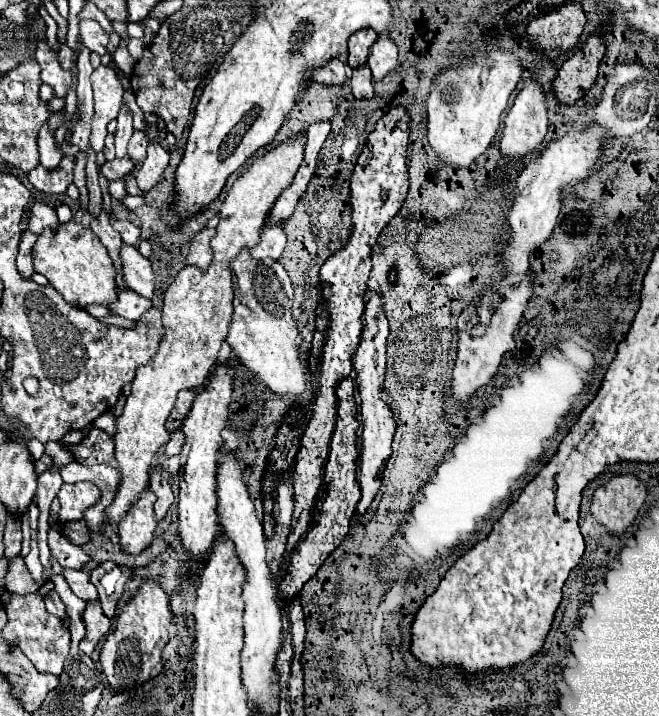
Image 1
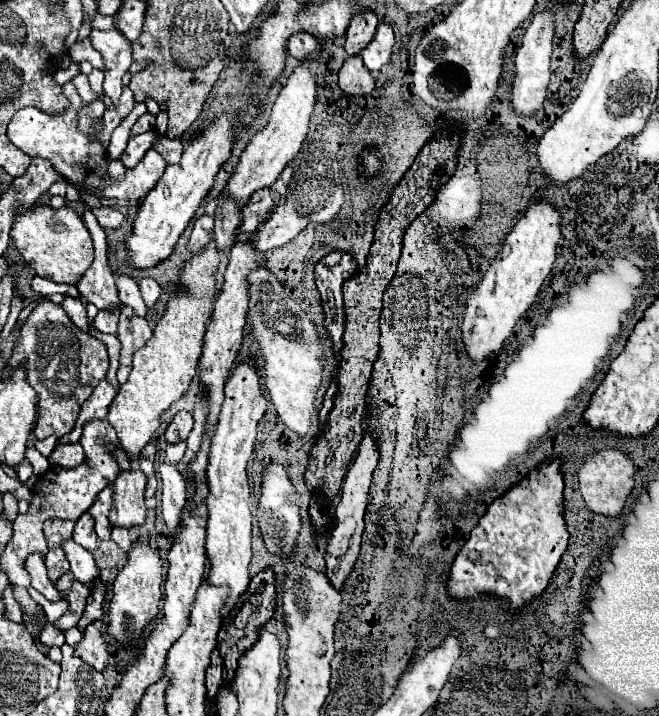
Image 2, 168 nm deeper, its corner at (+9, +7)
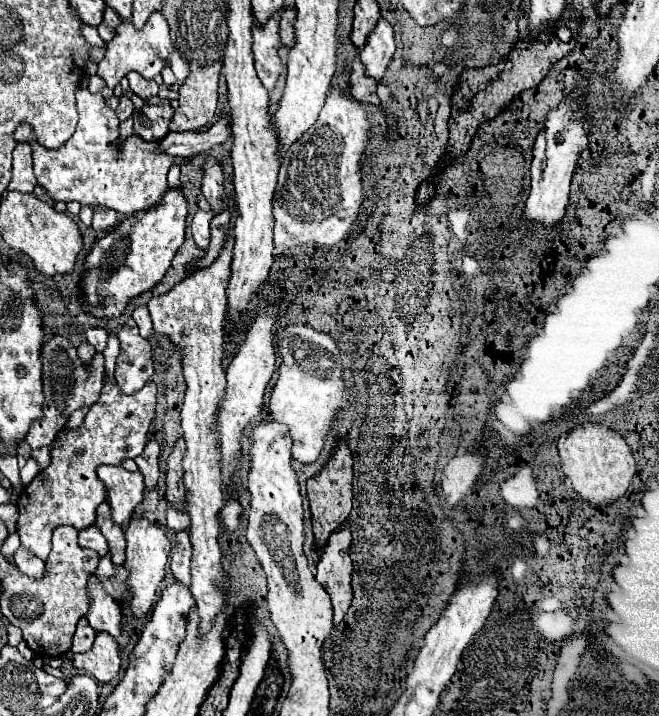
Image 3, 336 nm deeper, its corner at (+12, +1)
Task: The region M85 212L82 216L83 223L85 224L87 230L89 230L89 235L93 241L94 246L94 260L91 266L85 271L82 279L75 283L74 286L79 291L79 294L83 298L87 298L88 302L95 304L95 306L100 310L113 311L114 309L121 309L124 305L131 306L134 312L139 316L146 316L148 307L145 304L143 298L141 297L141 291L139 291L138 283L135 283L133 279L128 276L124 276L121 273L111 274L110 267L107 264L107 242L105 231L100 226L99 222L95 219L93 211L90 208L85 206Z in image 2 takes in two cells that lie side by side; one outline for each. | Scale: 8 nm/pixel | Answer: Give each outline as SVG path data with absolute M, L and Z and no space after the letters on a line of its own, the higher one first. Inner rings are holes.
M87 206L84 209L82 219L93 241L94 260L82 279L74 286L83 298L87 298L89 303L95 304L100 310L121 309L123 305L118 296L114 274L111 274L107 264L108 246L105 231L95 219L93 211Z
M114 273L114 279L122 305L131 306L139 316L146 316L148 307L141 297L138 283L121 273Z

